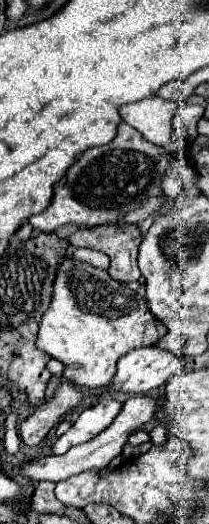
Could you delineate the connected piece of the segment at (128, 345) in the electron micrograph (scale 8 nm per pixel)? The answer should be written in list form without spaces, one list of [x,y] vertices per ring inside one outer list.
[[[66,255],[56,271],[50,305],[38,325],[36,347],[66,363],[70,381],[90,389],[90,393],[102,393],[122,355],[138,347],[156,345],[164,333],[164,325],[154,319],[144,297],[132,285],[114,281],[106,269]]]

